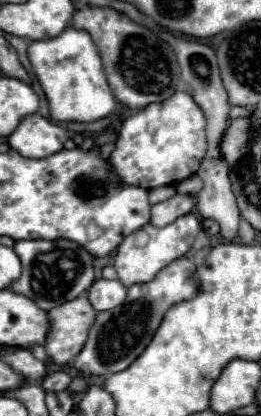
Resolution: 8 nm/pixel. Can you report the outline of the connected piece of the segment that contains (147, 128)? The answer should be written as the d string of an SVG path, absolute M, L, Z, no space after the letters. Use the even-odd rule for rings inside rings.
M174 93L174 97L162 101L162 103L150 103L146 109L134 113L122 123L122 129L116 139L116 147L108 159L114 173L132 187L144 187L144 189L156 189L162 185L178 185L180 181L192 177L202 159L206 155L206 119L202 109L194 103L194 99L188 93Z

